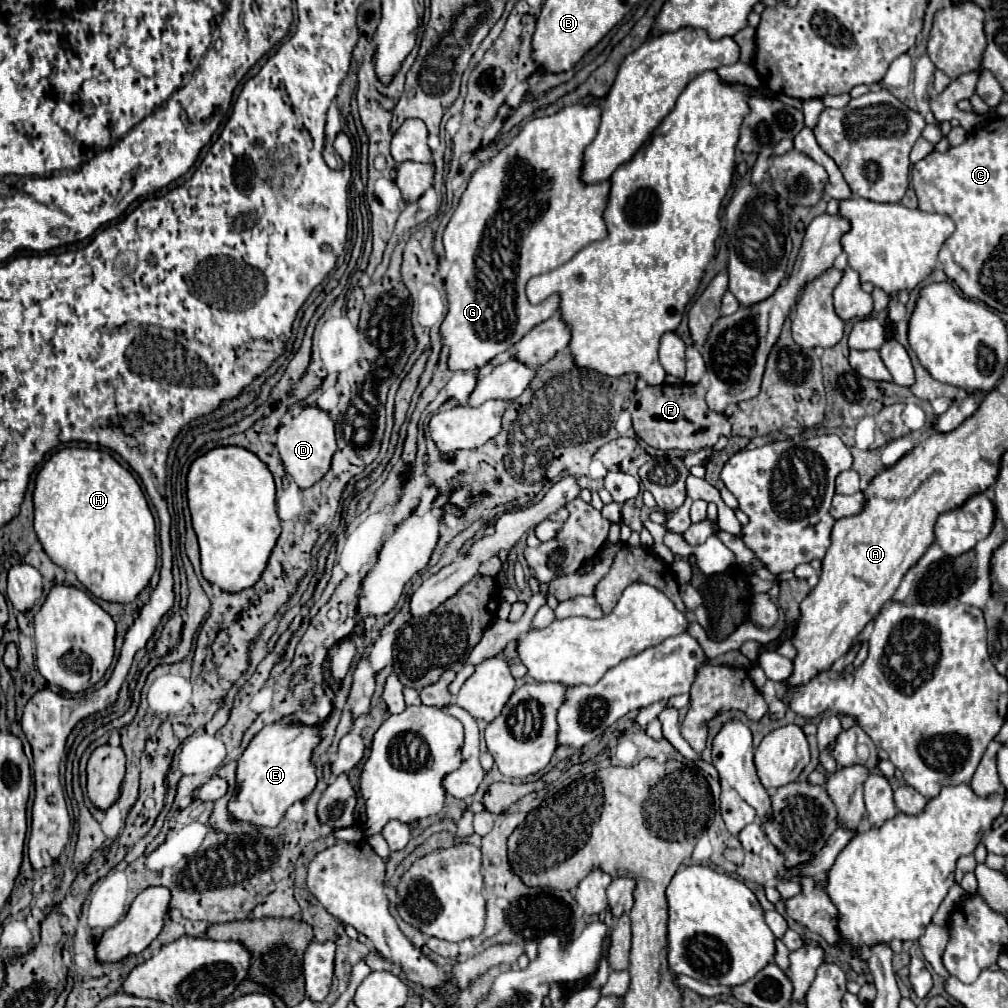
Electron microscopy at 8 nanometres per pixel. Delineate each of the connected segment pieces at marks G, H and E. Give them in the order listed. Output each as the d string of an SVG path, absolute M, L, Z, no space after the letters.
M601 101L565 107L557 115L531 119L499 155L473 173L443 233L445 259L449 263L449 273L445 277L449 311L439 333L443 347L449 351L447 365L451 371L481 369L497 353L507 351L521 337L525 337L535 325L553 317L557 313L559 299L553 295L539 305L531 305L525 297L525 283L533 275L561 267L585 245L607 235L601 215L607 205L609 181L599 185L583 185L579 181L583 149L595 139L599 119Z
M67 447L51 455L37 473L35 533L47 557L73 571L99 599L131 603L157 567L155 519L135 477L107 451Z
M267 725L247 745L237 761L237 793L229 799L227 811L233 821L245 821L257 827L279 825L283 813L295 803L307 799L315 785L315 769L311 765L311 751L319 743L313 725Z

